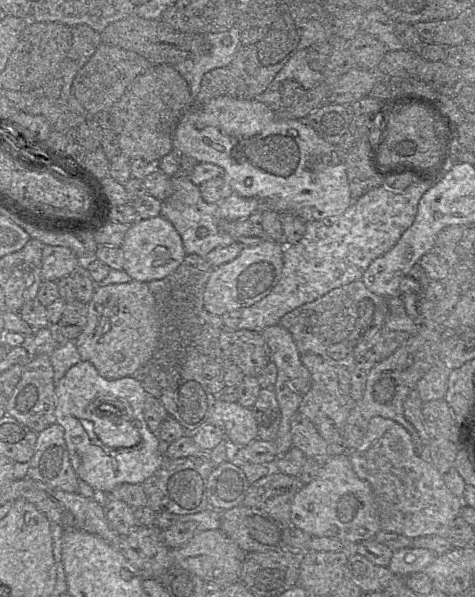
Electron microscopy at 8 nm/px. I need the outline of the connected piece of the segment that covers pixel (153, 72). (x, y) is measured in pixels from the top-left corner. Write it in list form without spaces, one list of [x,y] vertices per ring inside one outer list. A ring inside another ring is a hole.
[[[154,64],[138,75],[128,86],[123,96],[110,108],[114,120],[114,132],[118,136],[121,153],[133,158],[141,158],[155,165],[173,149],[174,131],[182,115],[192,107],[193,97],[184,77],[170,64]]]

